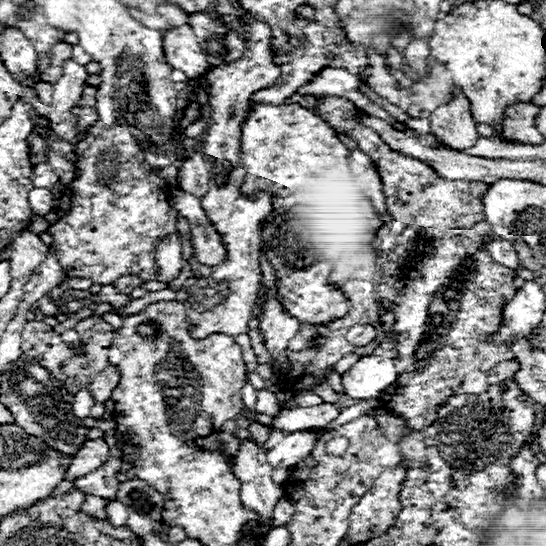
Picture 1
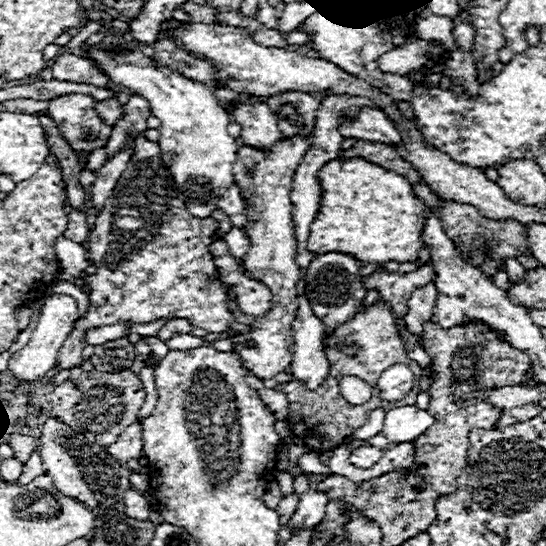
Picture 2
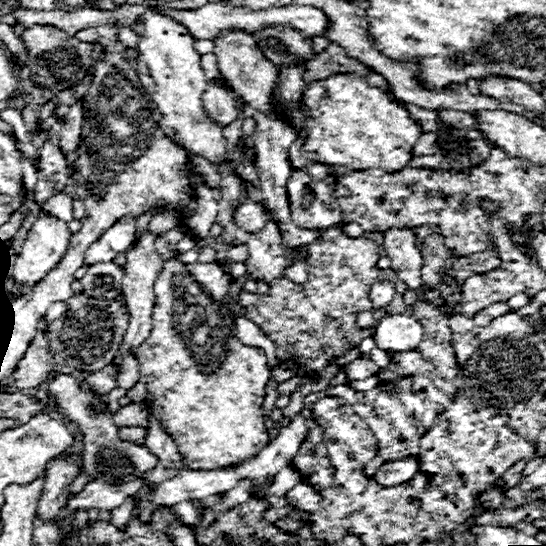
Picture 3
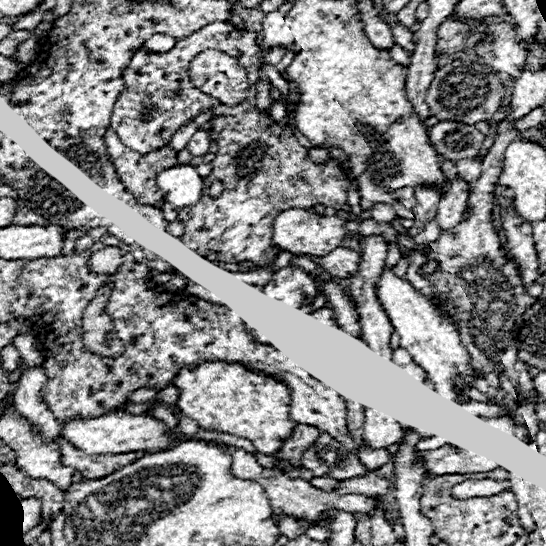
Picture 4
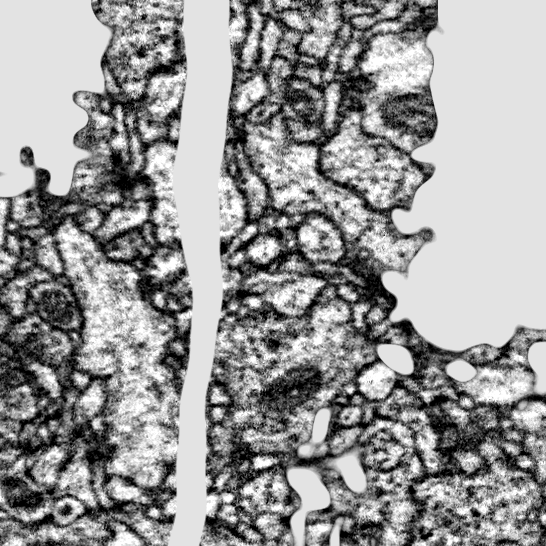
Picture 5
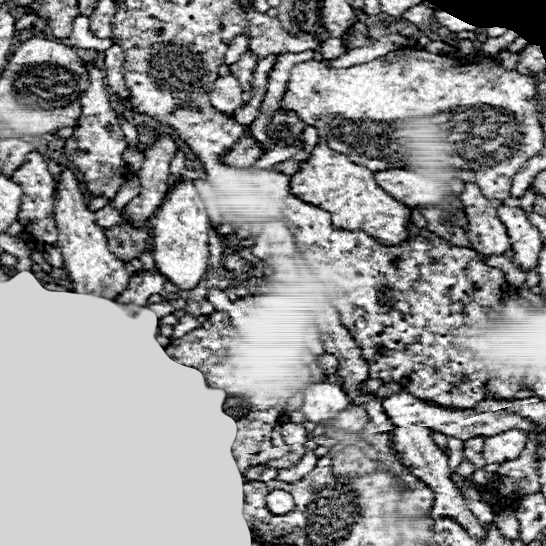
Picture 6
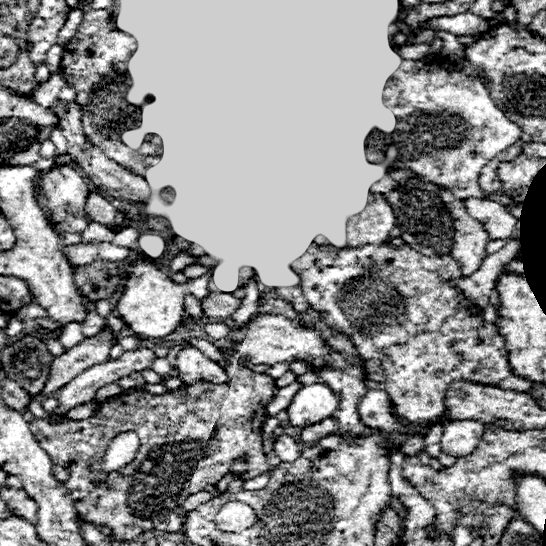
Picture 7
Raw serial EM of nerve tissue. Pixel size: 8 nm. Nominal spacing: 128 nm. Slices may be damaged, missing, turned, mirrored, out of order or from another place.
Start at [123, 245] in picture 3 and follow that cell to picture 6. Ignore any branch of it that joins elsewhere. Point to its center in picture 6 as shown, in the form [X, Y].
[107, 217]

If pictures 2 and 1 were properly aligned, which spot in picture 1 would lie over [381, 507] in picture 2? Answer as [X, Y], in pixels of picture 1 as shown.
[343, 462]

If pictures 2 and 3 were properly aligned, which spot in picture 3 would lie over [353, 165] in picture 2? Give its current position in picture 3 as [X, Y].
[326, 75]

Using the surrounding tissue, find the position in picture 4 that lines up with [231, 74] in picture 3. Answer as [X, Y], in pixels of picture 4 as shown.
[380, 428]

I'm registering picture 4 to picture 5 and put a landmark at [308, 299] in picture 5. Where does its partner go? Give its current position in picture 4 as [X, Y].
[269, 240]

